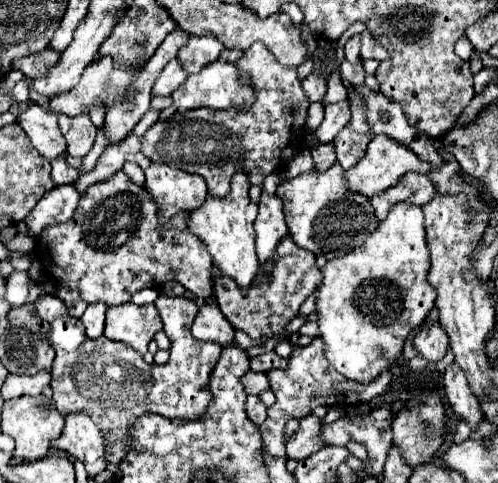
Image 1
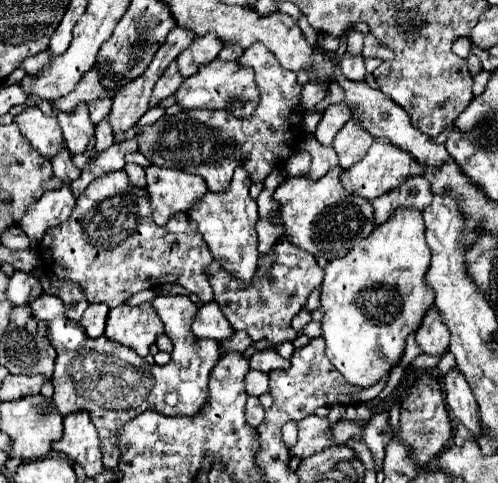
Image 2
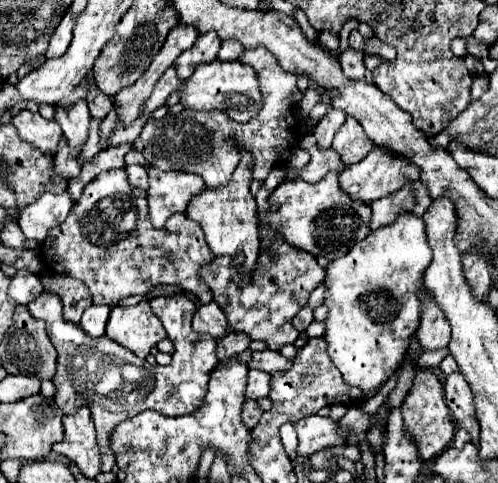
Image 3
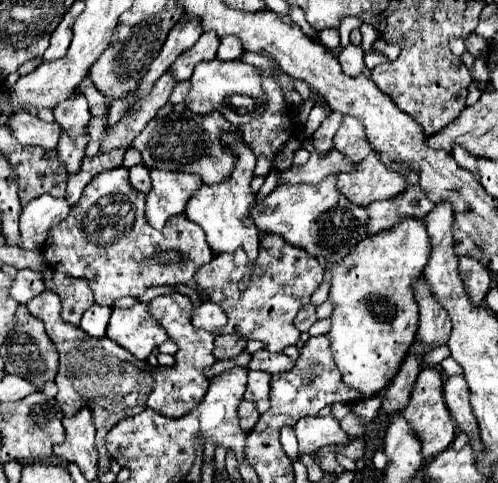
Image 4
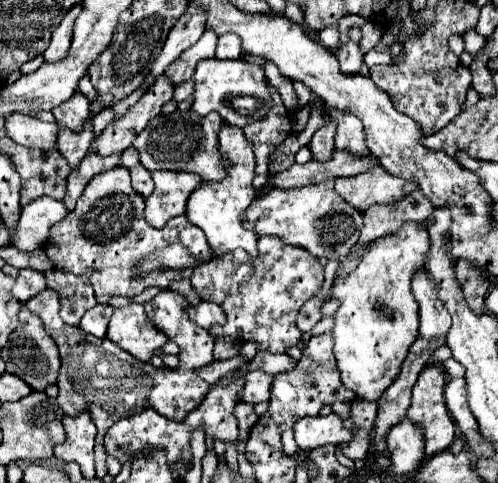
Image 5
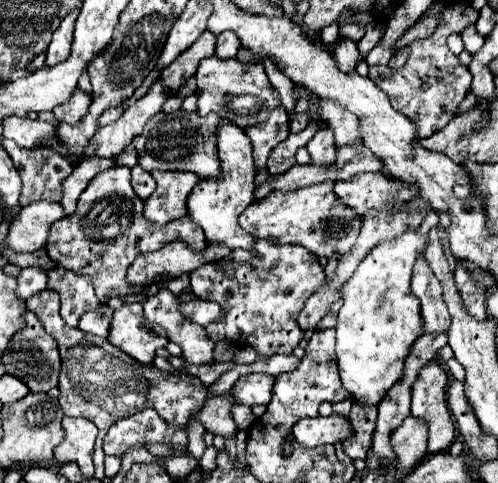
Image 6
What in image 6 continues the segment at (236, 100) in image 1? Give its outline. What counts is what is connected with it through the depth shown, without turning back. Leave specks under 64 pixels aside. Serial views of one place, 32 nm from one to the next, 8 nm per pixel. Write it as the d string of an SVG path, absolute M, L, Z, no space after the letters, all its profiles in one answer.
M210 56L210 58L204 58L198 66L198 72L196 72L196 80L198 80L198 90L196 90L196 98L198 98L198 114L200 116L206 116L208 112L218 112L218 104L224 104L226 98L230 96L244 96L244 94L250 94L250 96L256 96L264 108L258 116L252 116L252 118L246 118L244 124L254 124L254 122L264 122L266 120L266 114L276 106L280 104L280 98L278 98L278 92L272 88L270 80L266 78L266 72L264 72L264 64L258 62L258 64L242 64L240 60L220 60L216 56Z

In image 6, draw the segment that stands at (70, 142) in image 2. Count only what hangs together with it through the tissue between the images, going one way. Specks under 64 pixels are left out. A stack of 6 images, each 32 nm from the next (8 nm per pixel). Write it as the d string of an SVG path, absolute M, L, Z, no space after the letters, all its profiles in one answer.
M78 88L70 96L68 102L56 106L52 112L54 112L58 122L66 122L66 124L74 126L74 124L78 124L84 118L84 114L88 112L88 106L90 106L90 96Z

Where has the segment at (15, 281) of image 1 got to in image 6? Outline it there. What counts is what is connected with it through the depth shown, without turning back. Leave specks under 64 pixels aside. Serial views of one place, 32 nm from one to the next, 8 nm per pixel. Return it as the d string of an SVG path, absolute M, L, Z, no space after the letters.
M24 268L18 276L16 296L20 300L28 300L30 296L46 290L46 270L42 268Z

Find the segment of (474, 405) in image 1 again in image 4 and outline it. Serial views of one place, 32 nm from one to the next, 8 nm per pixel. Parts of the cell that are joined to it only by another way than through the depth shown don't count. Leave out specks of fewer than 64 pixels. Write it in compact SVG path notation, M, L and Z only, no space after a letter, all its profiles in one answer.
M448 376L446 378L444 402L446 402L452 418L456 420L458 428L470 436L472 448L476 448L476 452L482 452L480 430L478 430L478 422L476 422L472 406L470 406L470 390L468 390L464 376Z

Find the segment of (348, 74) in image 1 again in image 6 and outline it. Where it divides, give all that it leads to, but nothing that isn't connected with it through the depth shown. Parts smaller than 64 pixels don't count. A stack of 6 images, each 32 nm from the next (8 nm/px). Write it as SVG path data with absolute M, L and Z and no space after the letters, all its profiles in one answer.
M340 40L334 48L334 56L342 72L354 72L356 66L362 62L362 54L358 52L356 42L352 40Z

